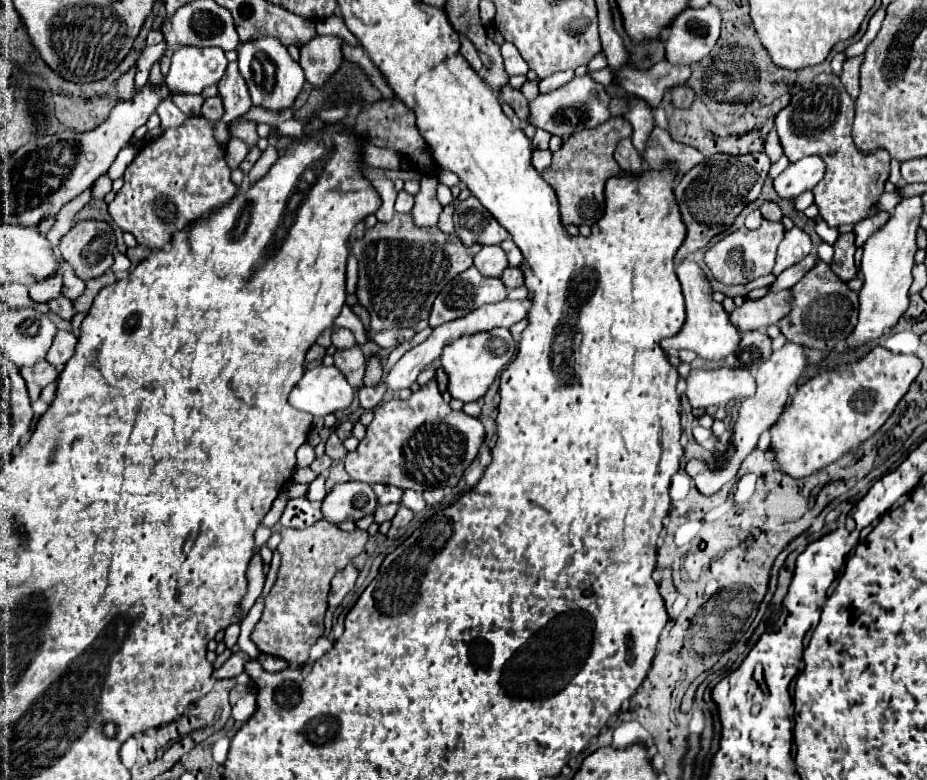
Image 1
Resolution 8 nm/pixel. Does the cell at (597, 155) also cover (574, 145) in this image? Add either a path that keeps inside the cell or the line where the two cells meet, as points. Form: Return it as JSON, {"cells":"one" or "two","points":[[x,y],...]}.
{"cells":"one","points":[[588,142]]}

